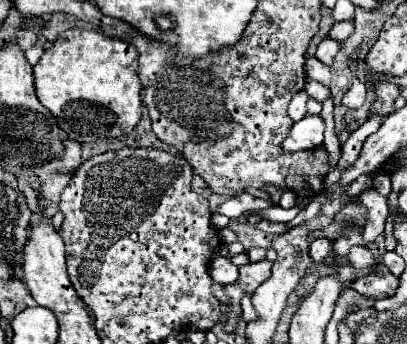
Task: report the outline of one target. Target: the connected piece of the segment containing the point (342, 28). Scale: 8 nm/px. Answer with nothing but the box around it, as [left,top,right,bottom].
[327,21,353,41]

